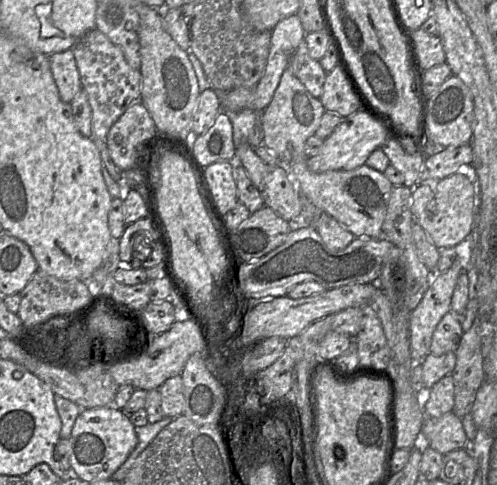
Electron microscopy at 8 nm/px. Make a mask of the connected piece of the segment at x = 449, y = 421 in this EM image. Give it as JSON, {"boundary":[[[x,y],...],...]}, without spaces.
{"boundary":[[[449,412],[437,419],[425,417],[422,427],[422,443],[420,445],[428,445],[442,455],[457,449],[468,449],[470,455],[471,443],[472,441],[465,434],[461,419],[453,412]]]}

